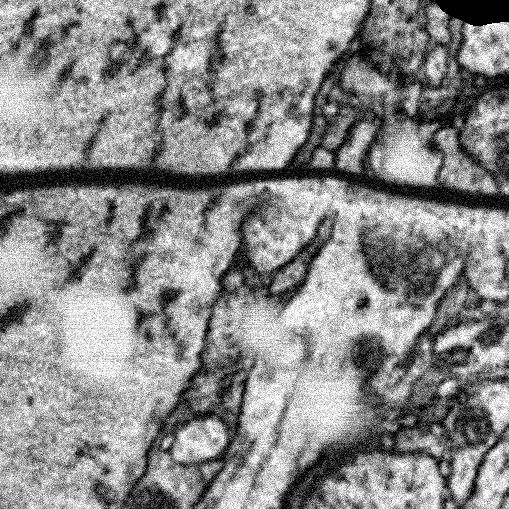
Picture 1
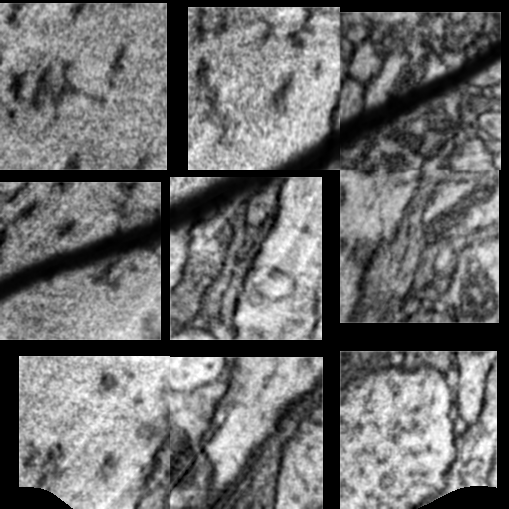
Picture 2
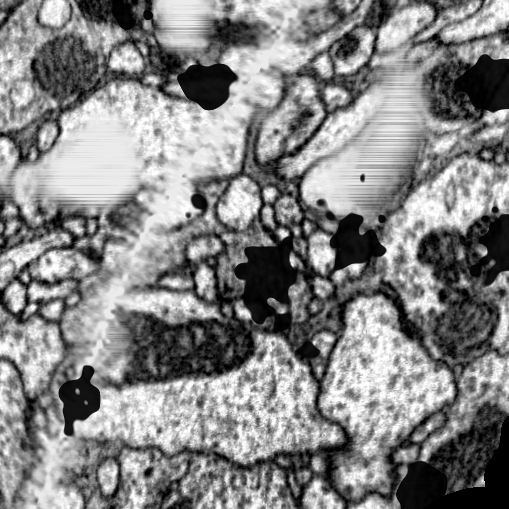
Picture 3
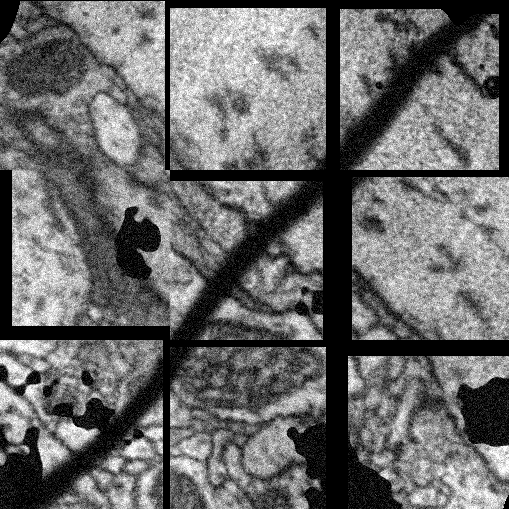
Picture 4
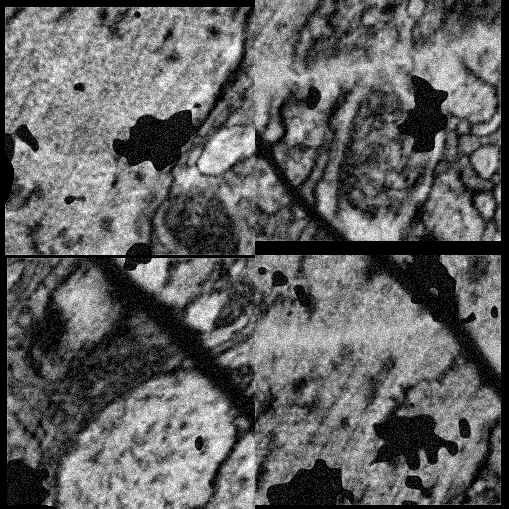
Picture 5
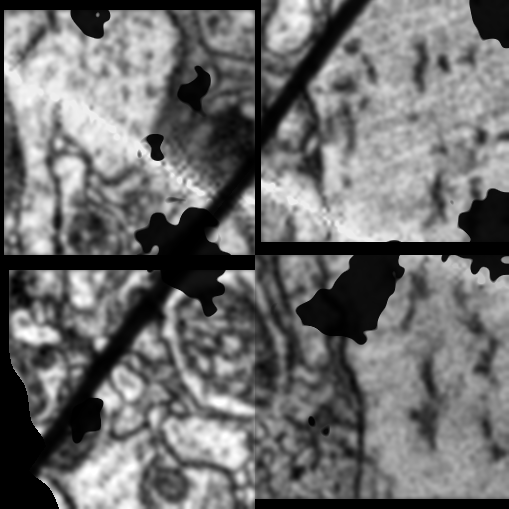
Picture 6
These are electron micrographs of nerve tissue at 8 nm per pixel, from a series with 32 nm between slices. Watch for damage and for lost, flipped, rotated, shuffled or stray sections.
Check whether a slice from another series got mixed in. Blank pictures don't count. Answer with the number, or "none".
3

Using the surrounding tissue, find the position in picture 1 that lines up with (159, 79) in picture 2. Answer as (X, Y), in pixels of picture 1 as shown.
(136, 152)

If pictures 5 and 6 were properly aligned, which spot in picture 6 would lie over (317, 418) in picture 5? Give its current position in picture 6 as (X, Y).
(508, 119)

